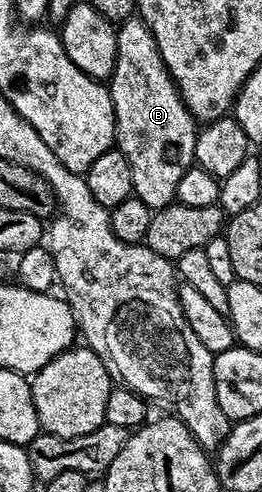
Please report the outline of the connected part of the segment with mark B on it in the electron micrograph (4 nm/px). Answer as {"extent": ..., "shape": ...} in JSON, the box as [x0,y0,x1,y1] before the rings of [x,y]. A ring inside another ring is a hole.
{"extent":[109,16,197,211],"shape":[[[132,16],[117,26],[117,64],[109,79],[109,89],[115,113],[115,146],[129,160],[129,172],[133,172],[133,194],[150,208],[157,211],[172,205],[181,184],[181,176],[195,165],[195,135],[197,120],[183,103],[183,97],[161,60],[157,40],[142,18]]]}

